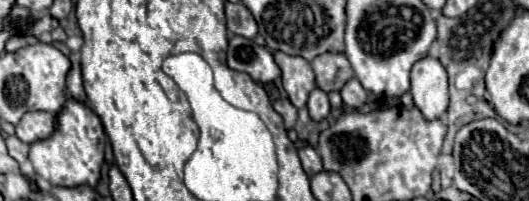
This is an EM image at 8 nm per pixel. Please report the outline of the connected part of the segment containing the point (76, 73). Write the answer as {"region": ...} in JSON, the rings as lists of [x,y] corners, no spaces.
{"region":[[[73,60],[73,64],[71,64],[71,70],[69,70],[69,74],[67,74],[67,90],[71,92],[71,96],[73,98],[77,98],[77,100],[87,100],[87,96],[85,96],[85,90],[83,90],[83,78],[81,78],[81,66],[79,66],[79,62],[77,60]]]}

